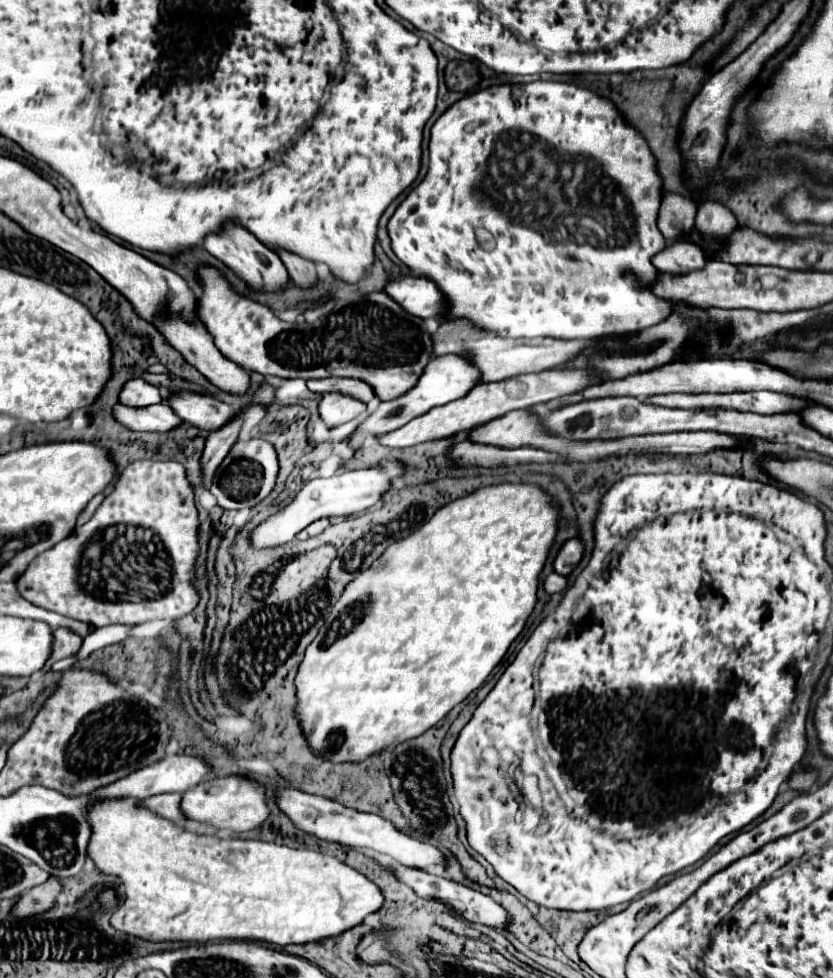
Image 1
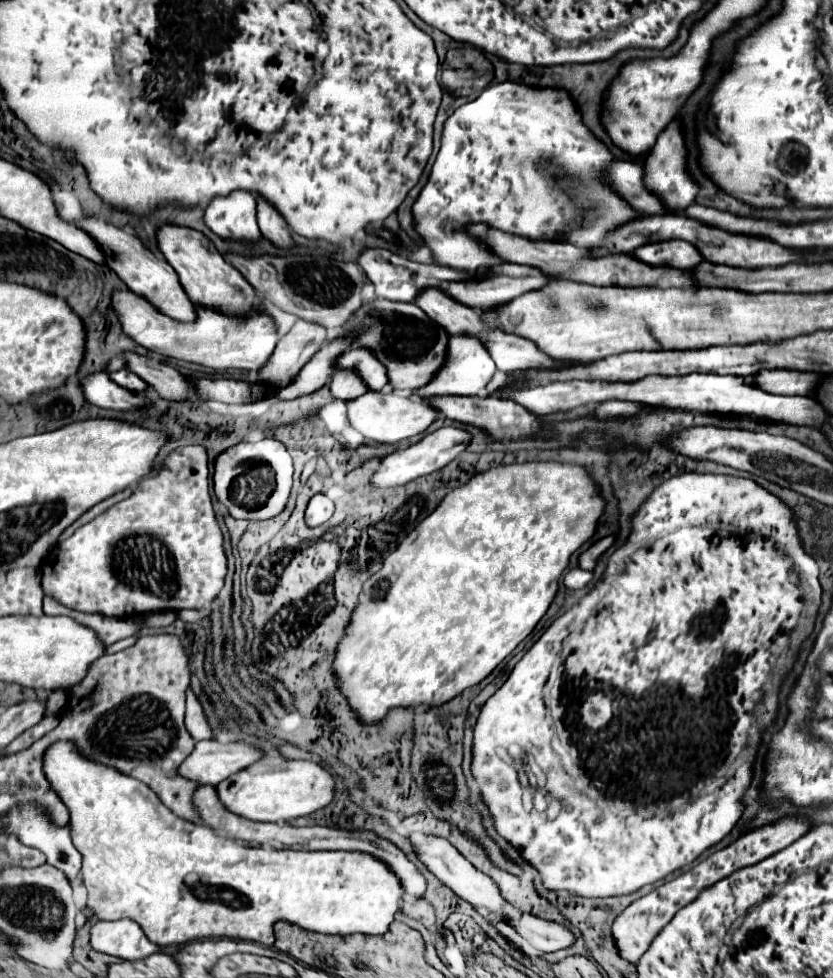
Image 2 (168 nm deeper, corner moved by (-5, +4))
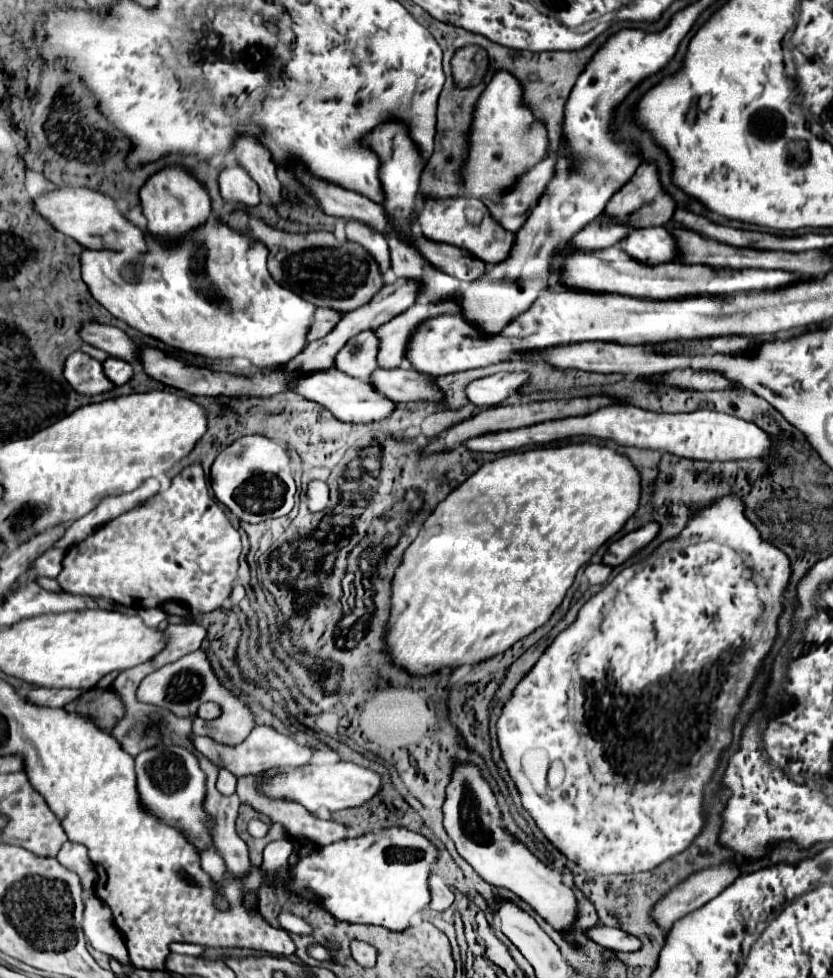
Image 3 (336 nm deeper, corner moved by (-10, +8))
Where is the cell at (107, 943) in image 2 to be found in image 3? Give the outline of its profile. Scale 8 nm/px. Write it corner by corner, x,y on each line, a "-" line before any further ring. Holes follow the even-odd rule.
172,942
170,944
170,952
176,952
176,954
188,954
188,956
200,956
204,948
196,946
196,944
178,944
178,942

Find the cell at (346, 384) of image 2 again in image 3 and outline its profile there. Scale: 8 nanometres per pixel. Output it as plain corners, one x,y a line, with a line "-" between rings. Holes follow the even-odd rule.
364,332
352,338
352,342
348,342
348,346
336,356
336,368
352,378
368,380
378,368
374,332

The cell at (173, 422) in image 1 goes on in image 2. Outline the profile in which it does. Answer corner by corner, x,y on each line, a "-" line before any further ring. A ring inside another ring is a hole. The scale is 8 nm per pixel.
105,372
83,376
81,390
85,400
99,408
125,412
125,410
137,410
139,406
147,404
147,398
143,394
135,394
117,386

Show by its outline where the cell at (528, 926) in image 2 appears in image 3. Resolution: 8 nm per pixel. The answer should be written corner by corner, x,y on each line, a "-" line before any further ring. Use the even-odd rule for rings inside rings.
592,926
584,934
588,940
592,940
592,942
596,942
608,950
614,950
614,952
632,952
632,950
640,948
640,940
636,940
634,936
630,936
618,928

